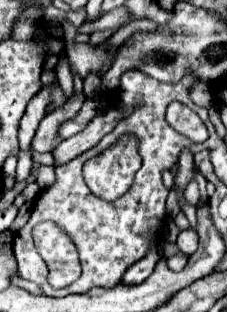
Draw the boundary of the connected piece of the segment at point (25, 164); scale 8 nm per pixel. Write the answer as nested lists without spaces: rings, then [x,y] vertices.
[[[26,150],[26,152],[20,152],[18,154],[18,170],[16,170],[16,180],[24,180],[28,178],[30,170],[32,170],[32,150]]]

